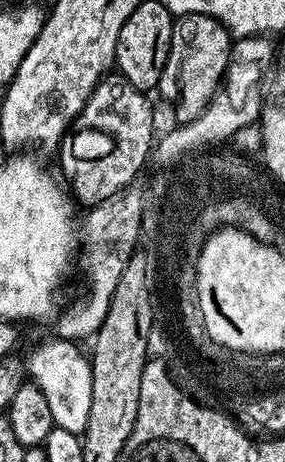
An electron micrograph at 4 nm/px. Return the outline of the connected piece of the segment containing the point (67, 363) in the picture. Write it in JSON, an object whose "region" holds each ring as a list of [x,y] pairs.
{"region":[[[52,340],[41,342],[32,351],[31,358],[26,358],[26,376],[39,388],[41,395],[45,395],[45,403],[49,403],[49,411],[53,411],[54,426],[78,436],[88,425],[89,403],[93,399],[91,362],[74,340]]]}

